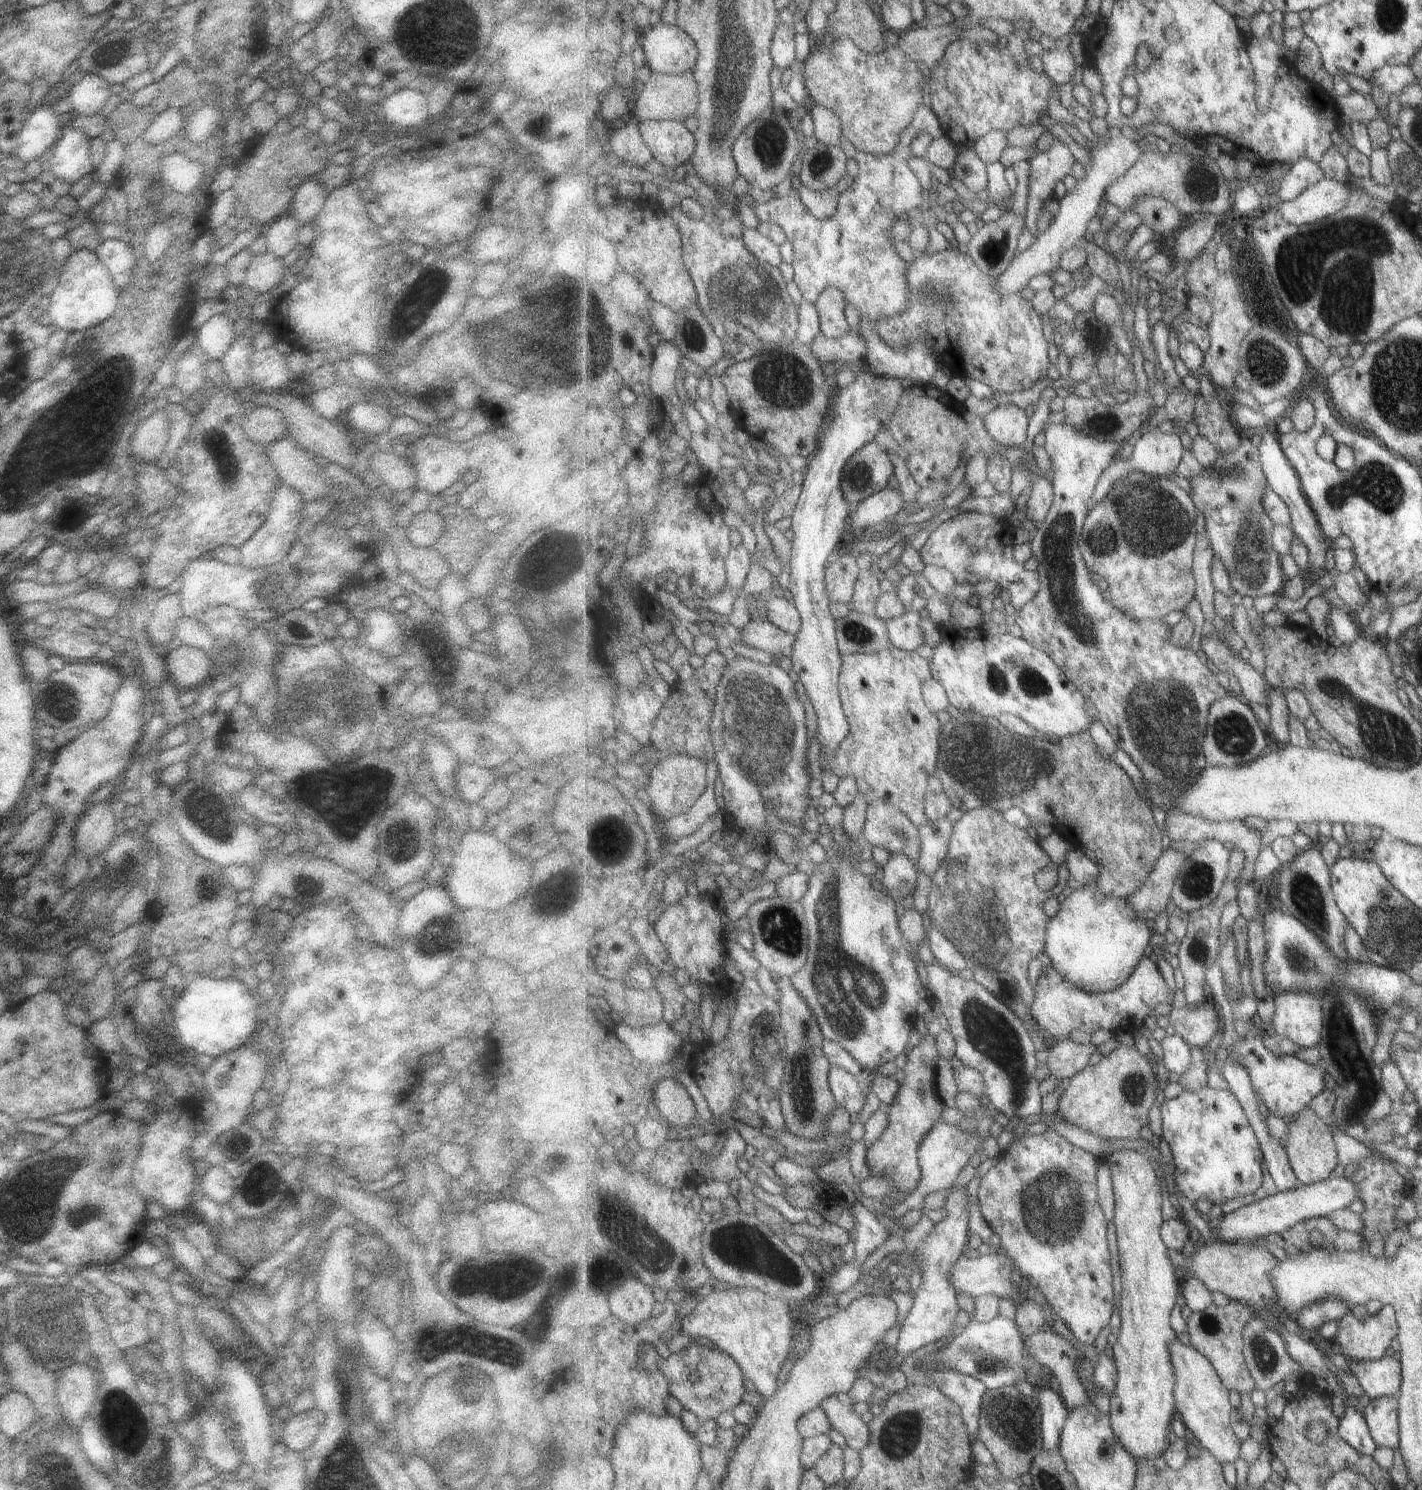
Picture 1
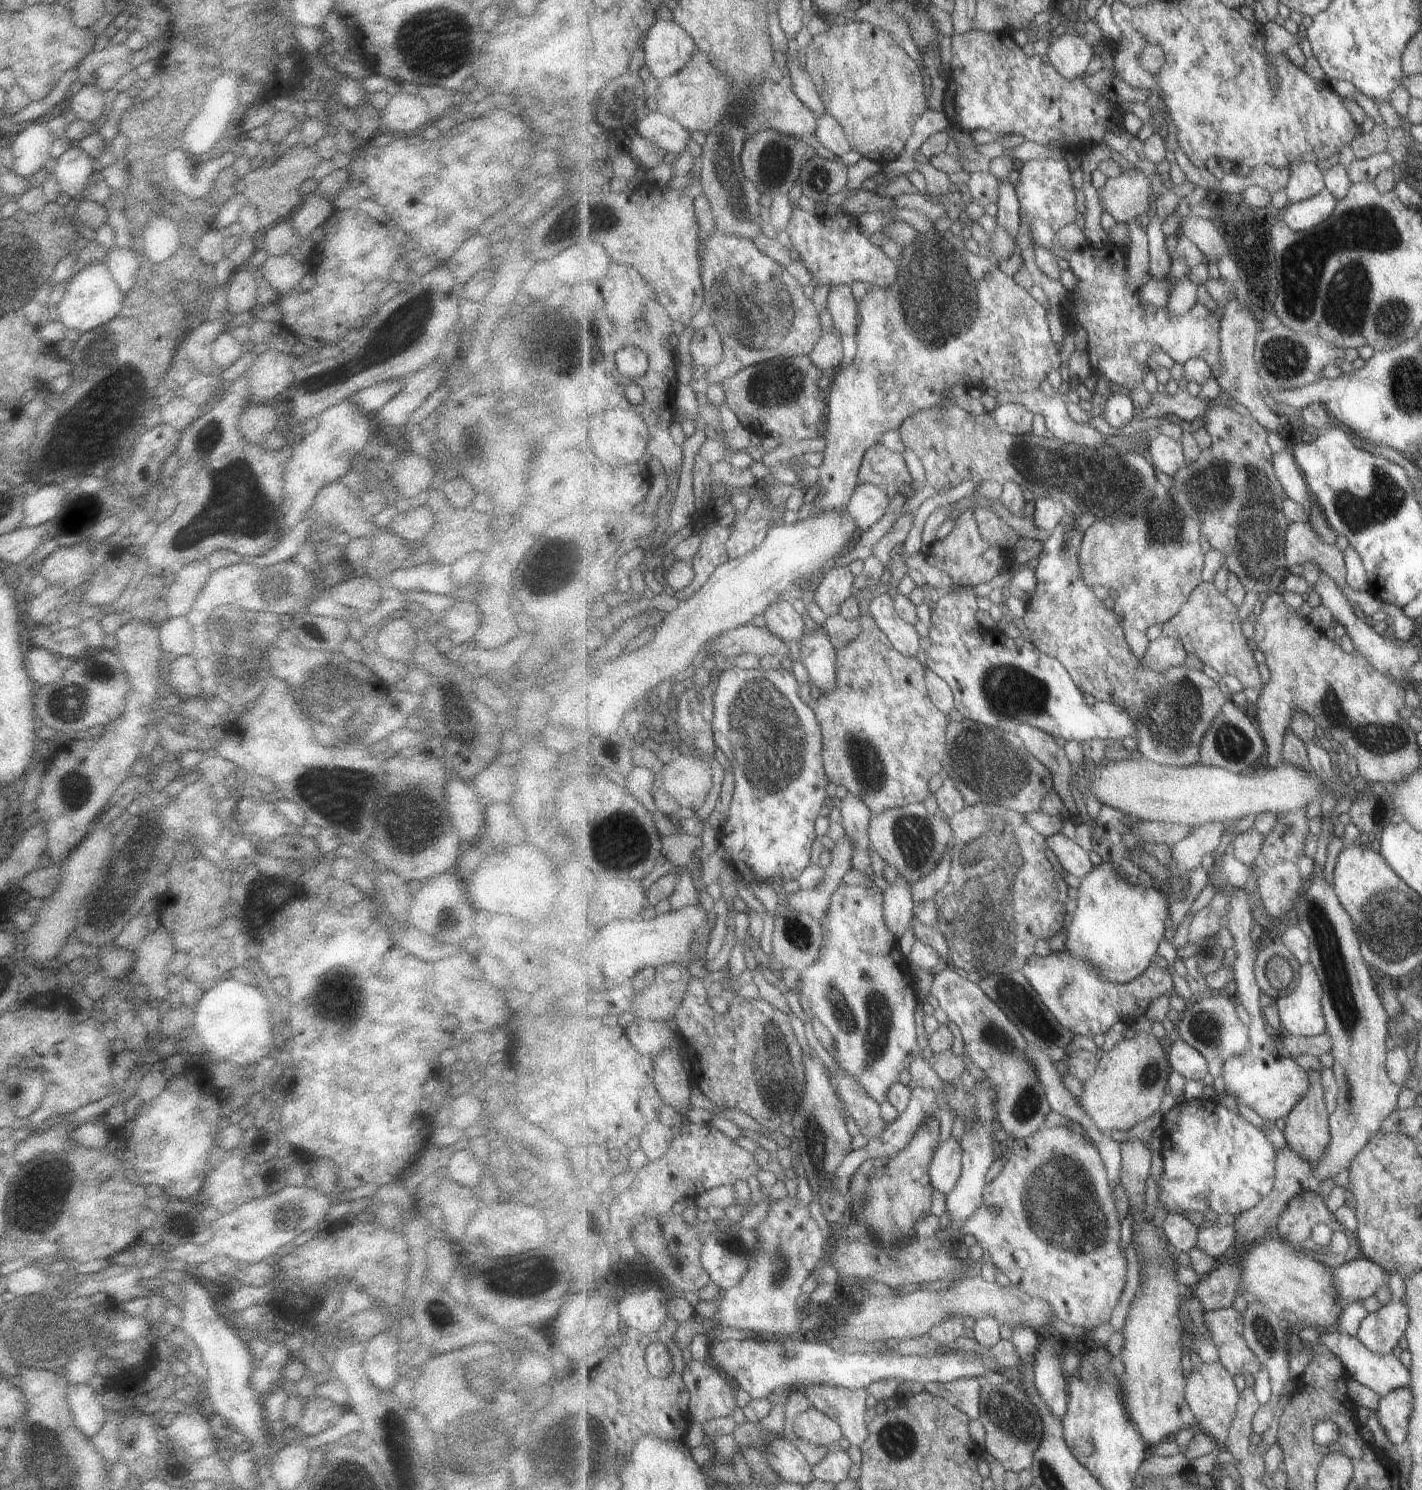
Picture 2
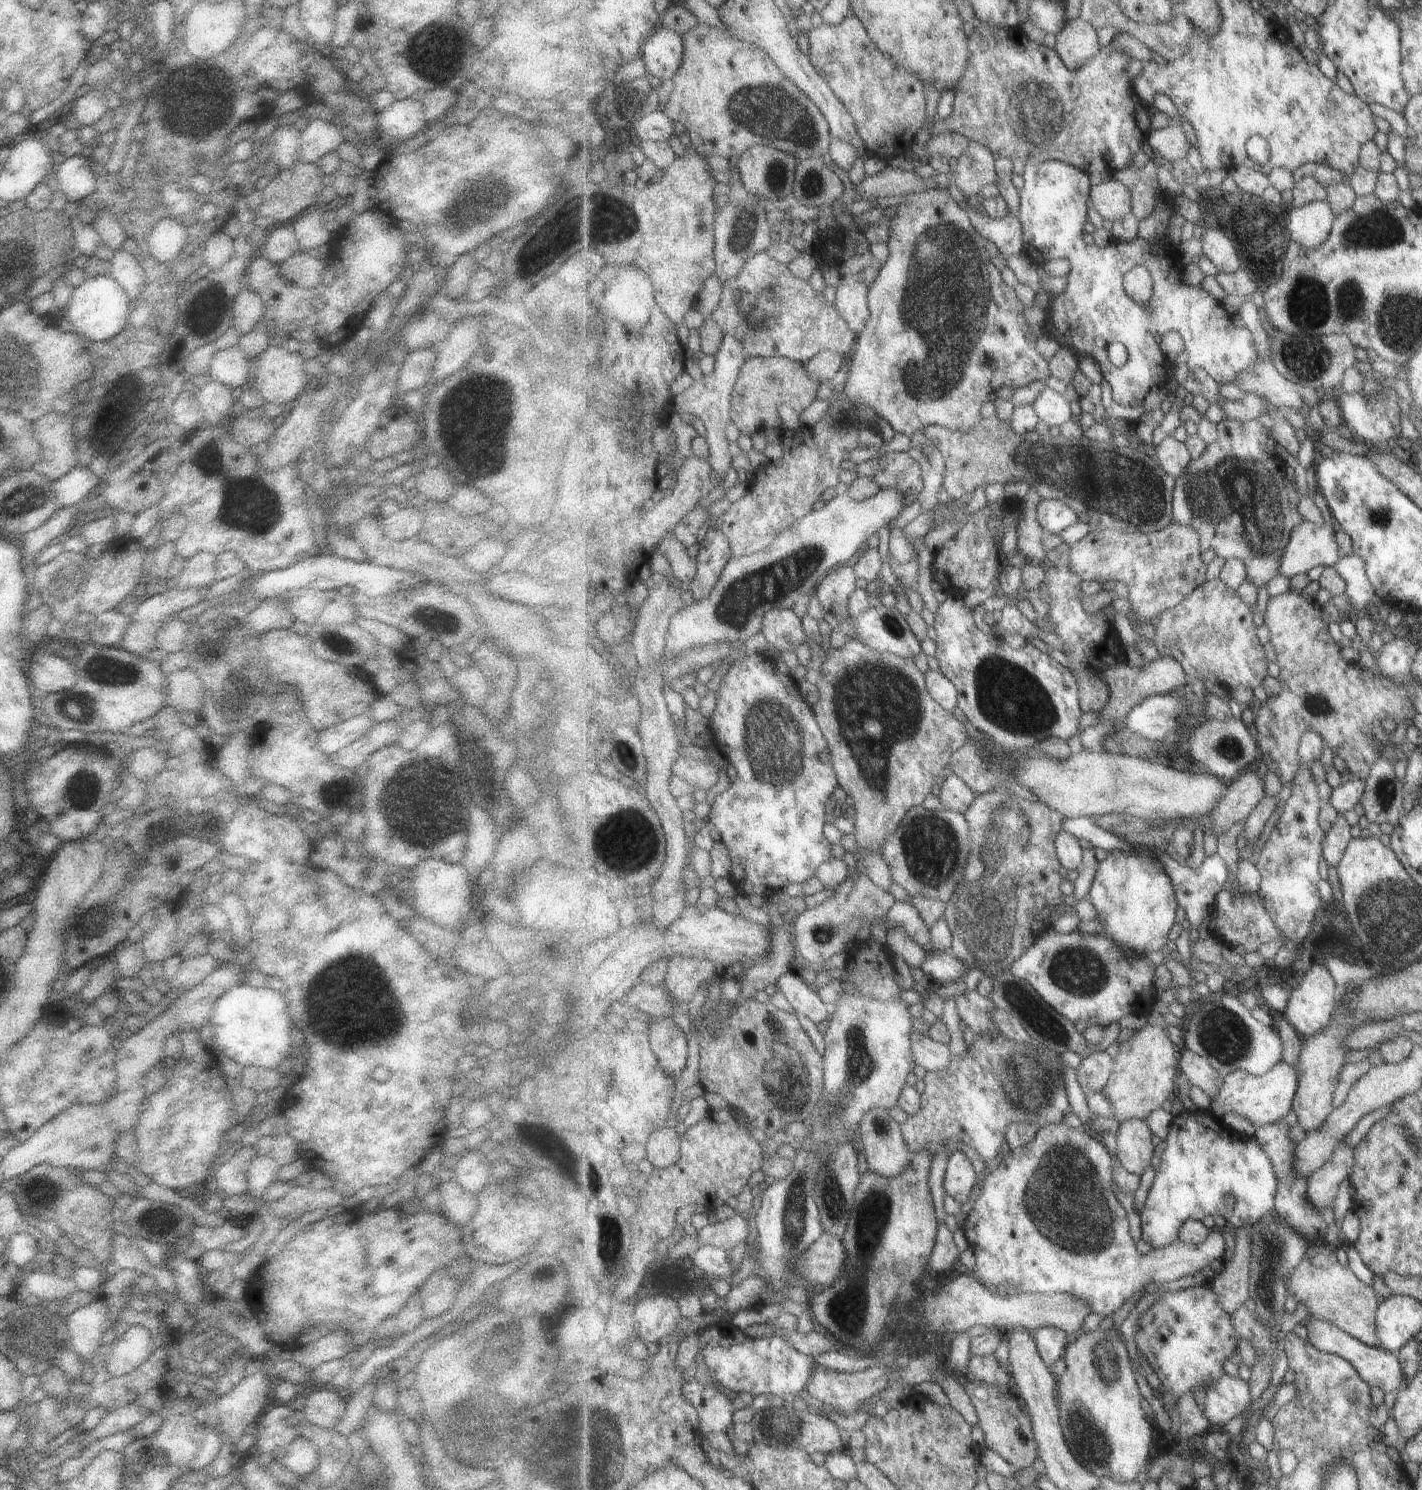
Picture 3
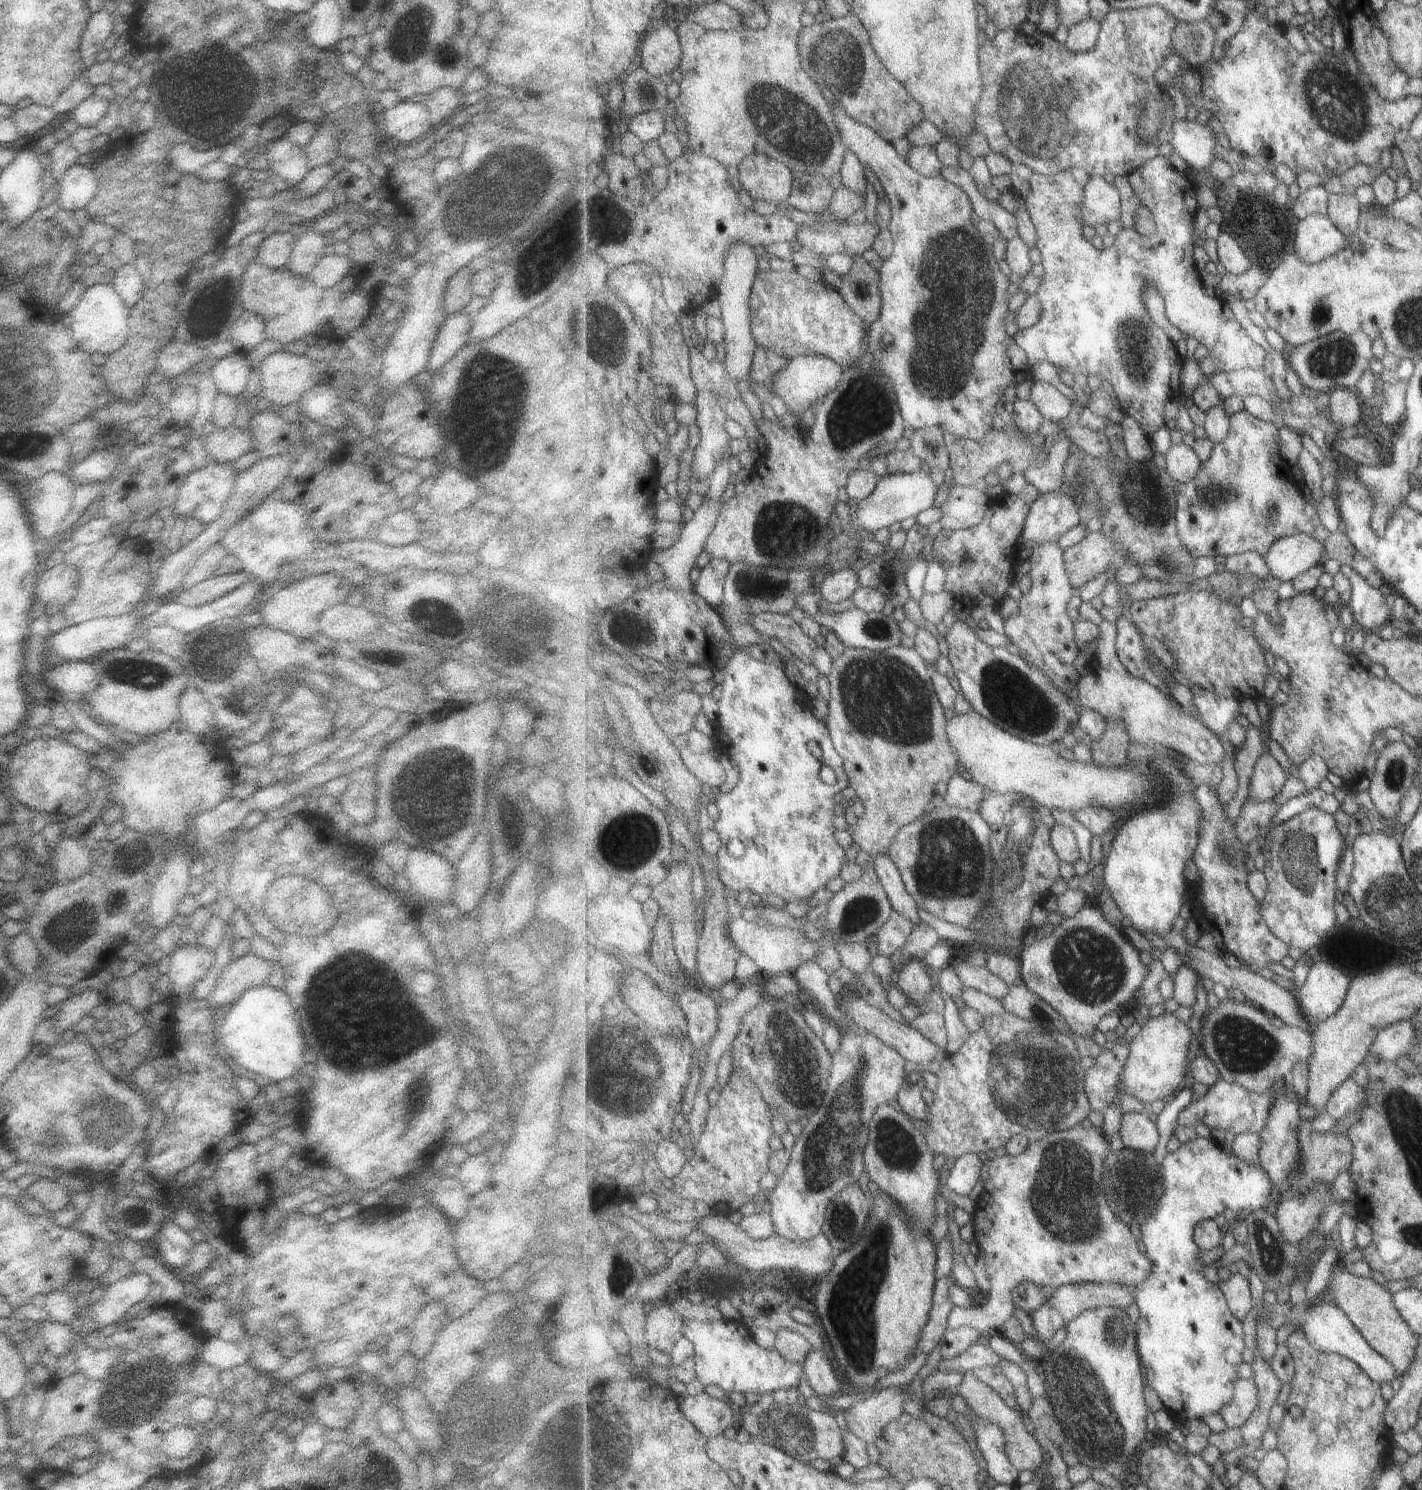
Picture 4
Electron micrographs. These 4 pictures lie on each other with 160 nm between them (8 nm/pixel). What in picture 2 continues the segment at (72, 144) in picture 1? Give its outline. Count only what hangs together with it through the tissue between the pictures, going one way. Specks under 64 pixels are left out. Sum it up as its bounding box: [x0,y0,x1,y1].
[51,144,92,197]

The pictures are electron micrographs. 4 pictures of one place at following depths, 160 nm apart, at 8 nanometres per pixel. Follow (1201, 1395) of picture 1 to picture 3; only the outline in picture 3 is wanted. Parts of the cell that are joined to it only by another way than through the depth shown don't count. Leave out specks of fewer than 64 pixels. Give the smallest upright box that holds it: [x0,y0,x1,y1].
[1204,1374,1252,1429]

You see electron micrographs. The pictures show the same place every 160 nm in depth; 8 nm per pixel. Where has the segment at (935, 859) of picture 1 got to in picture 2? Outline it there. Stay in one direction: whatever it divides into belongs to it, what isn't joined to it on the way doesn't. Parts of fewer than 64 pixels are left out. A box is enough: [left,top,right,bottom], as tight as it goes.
[911,845,953,906]

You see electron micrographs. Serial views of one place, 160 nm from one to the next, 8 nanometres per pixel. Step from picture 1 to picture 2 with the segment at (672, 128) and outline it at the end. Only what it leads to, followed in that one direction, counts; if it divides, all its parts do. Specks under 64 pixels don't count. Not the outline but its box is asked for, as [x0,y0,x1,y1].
[636,111,691,155]

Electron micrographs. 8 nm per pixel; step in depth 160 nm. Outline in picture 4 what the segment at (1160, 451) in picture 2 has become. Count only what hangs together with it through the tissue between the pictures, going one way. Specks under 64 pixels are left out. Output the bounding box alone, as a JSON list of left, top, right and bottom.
[1163,444,1202,484]

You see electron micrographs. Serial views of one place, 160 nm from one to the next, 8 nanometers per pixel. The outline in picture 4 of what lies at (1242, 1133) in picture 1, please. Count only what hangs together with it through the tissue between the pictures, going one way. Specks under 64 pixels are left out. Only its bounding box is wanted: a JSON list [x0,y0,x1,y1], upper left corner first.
[1135,1135,1273,1422]

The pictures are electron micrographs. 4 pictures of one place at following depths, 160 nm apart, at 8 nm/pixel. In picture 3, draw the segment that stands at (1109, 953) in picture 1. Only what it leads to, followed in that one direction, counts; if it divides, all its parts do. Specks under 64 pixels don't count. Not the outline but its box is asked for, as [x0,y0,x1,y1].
[1086,845,1180,957]

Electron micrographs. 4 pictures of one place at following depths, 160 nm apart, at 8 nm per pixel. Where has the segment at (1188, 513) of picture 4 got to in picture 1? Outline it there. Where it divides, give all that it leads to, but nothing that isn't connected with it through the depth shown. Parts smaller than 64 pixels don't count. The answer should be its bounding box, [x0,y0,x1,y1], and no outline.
[1189,424,1287,599]

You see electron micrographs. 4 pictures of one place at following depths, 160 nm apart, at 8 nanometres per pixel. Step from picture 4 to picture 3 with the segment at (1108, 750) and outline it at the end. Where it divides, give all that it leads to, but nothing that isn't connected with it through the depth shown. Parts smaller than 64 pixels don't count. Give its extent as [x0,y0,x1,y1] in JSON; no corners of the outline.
[1081,655,1190,752]

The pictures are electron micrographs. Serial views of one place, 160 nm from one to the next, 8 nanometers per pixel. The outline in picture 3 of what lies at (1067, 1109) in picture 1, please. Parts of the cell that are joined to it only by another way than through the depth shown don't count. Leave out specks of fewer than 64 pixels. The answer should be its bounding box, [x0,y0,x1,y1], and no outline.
[1101,1024,1179,1123]

